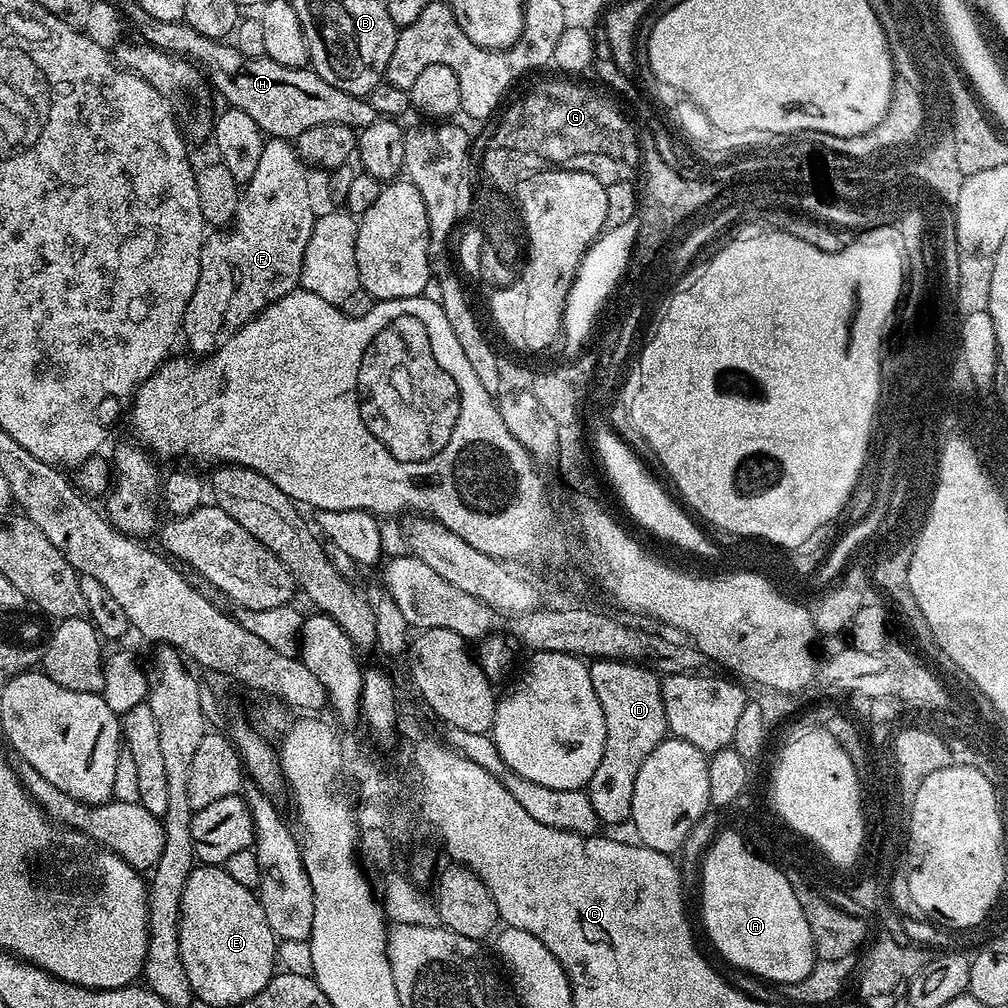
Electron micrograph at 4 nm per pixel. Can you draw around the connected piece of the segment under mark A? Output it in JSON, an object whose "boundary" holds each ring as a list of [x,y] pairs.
{"boundary":[[[739,831],[724,832],[712,844],[704,860],[704,873],[700,876],[700,912],[704,915],[704,928],[712,944],[733,964],[752,976],[773,980],[787,986],[806,978],[818,957],[812,944],[812,931],[804,917],[802,906],[788,889],[786,878],[771,860],[757,854]]]}

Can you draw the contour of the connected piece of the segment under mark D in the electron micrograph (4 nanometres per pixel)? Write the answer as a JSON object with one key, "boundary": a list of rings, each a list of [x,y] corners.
{"boundary":[[[620,660],[593,661],[589,672],[606,718],[606,746],[586,793],[601,825],[620,824],[623,820],[625,823],[632,819],[634,778],[638,778],[642,762],[646,762],[646,758],[650,758],[653,750],[669,735],[661,679],[651,669]]]}

